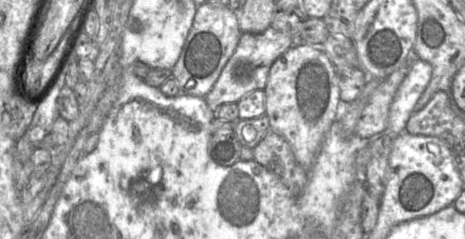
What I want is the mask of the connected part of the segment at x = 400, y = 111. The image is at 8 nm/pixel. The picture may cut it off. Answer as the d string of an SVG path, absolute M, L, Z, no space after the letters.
M417 59L398 87L390 106L387 130L392 135L406 131L414 107L427 88L432 76L430 63Z

